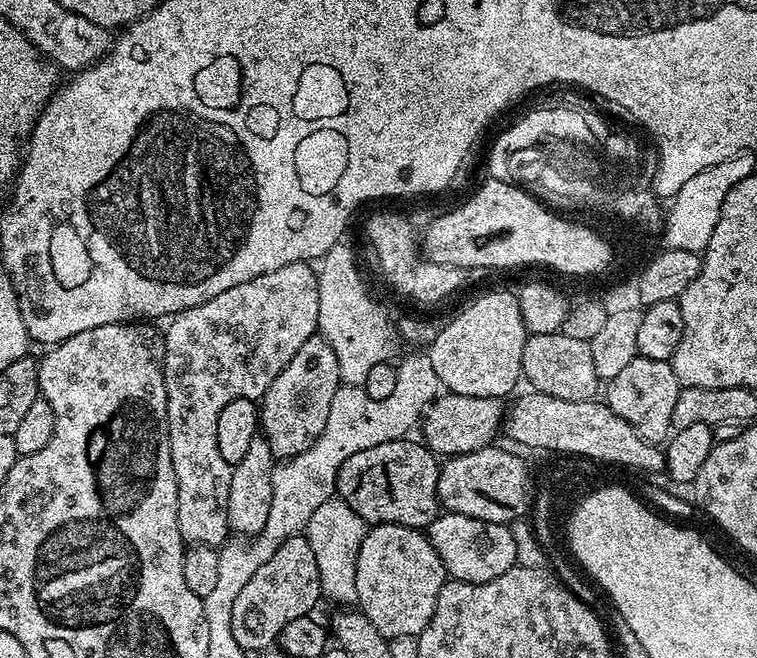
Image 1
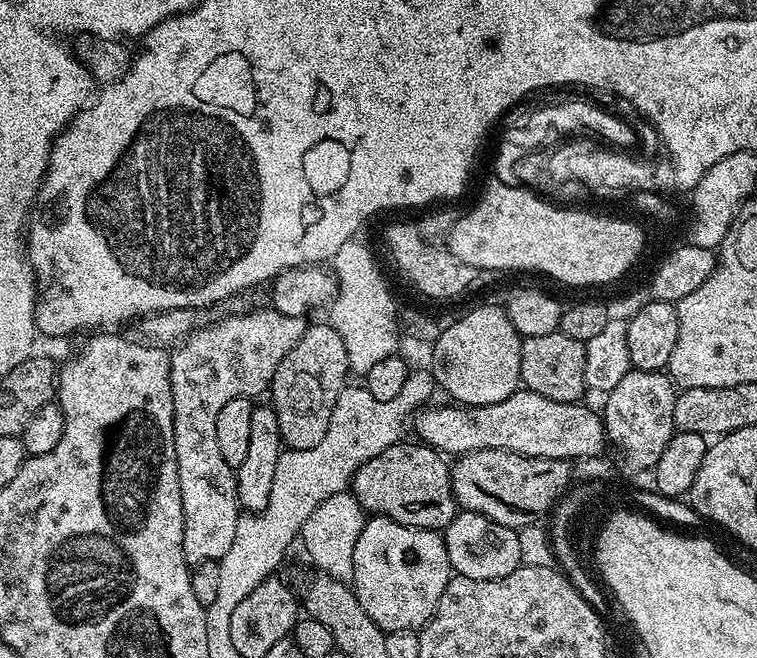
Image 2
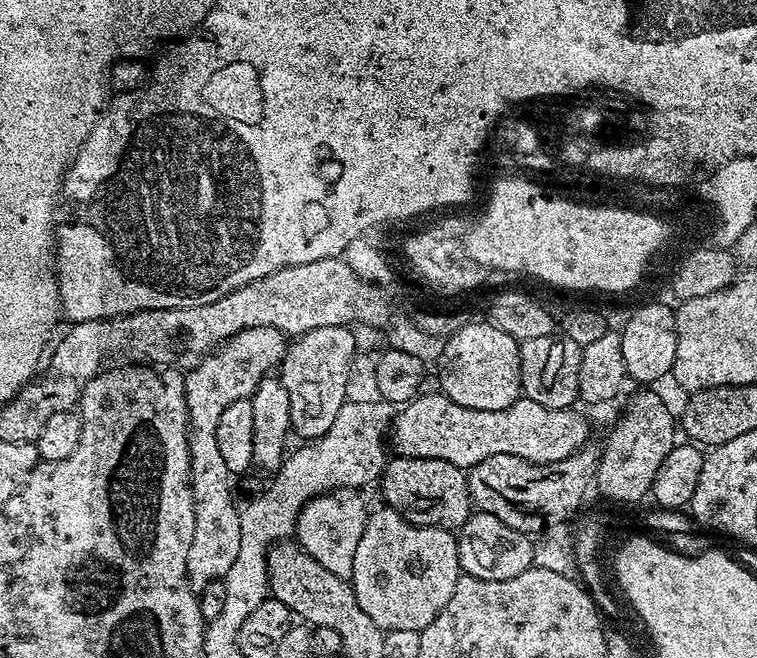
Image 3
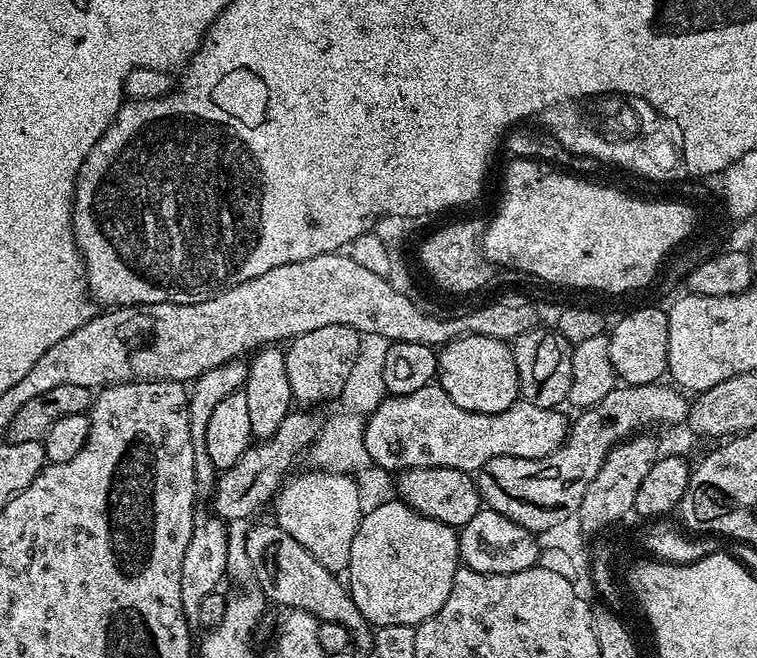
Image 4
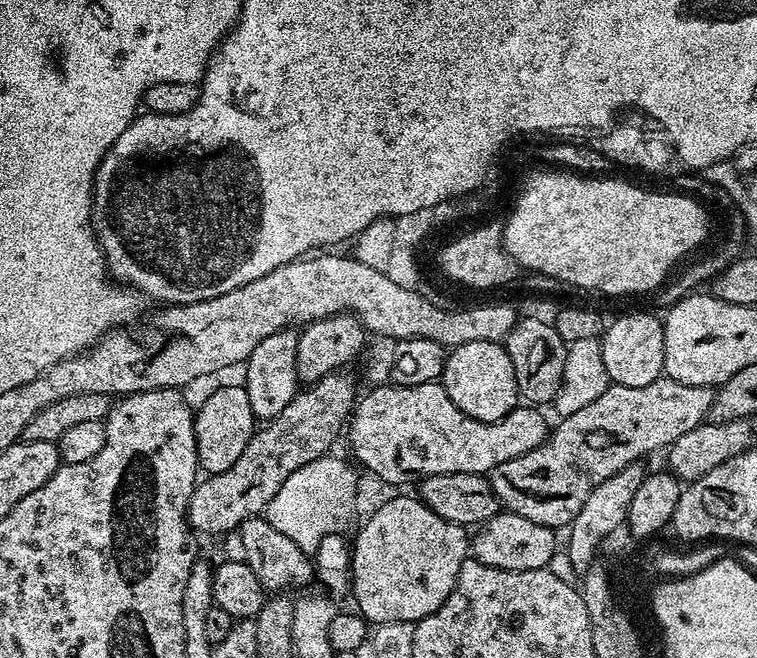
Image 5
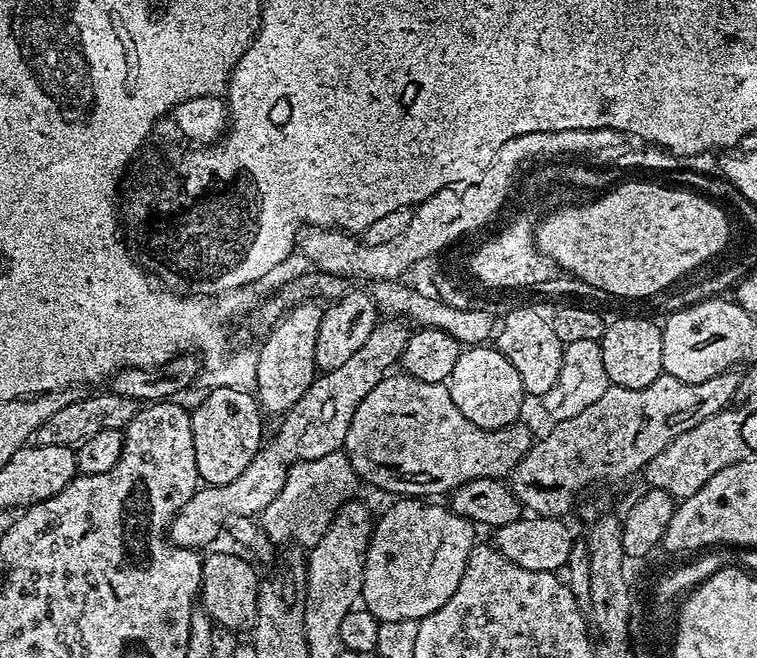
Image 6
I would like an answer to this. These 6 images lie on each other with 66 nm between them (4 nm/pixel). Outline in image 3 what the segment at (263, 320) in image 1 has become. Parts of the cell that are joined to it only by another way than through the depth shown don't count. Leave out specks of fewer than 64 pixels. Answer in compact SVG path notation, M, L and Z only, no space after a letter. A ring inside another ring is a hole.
M258 326L244 328L238 334L231 336L228 341L207 356L195 361L187 369L184 378L184 398L188 411L188 462L190 470L188 484L192 488L192 502L194 504L194 538L190 538L190 550L186 550L186 570L188 584L192 591L199 593L207 584L223 581L224 575L234 564L238 556L238 542L240 541L240 514L232 509L232 480L234 473L226 470L226 462L222 462L222 454L218 451L218 418L222 418L222 410L230 406L230 402L247 400L252 391L269 375L283 360L286 351L285 333L276 328Z

